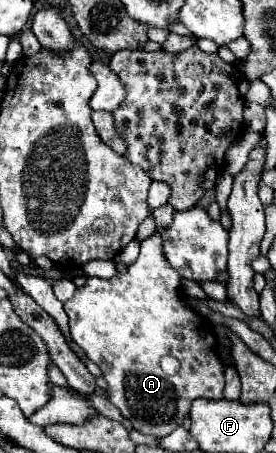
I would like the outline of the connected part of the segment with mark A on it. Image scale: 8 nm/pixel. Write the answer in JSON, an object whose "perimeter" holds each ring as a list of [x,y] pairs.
{"perimeter":[[[159,234],[141,242],[141,254],[127,266],[127,272],[115,274],[109,280],[87,278],[85,286],[65,302],[65,312],[73,340],[103,370],[103,378],[109,384],[109,402],[121,410],[135,430],[143,434],[169,434],[183,424],[195,398],[223,398],[225,364],[217,354],[215,334],[205,316],[187,306],[179,274],[163,258]]]}

